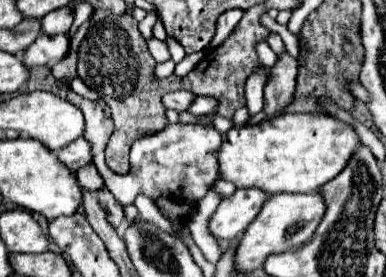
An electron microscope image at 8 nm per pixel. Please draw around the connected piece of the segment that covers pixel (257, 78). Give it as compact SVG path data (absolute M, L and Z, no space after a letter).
M258 71L254 73L248 83L246 83L246 105L248 105L248 113L250 117L258 115L262 111L262 89L264 89L264 83L266 83L266 73L264 71Z

